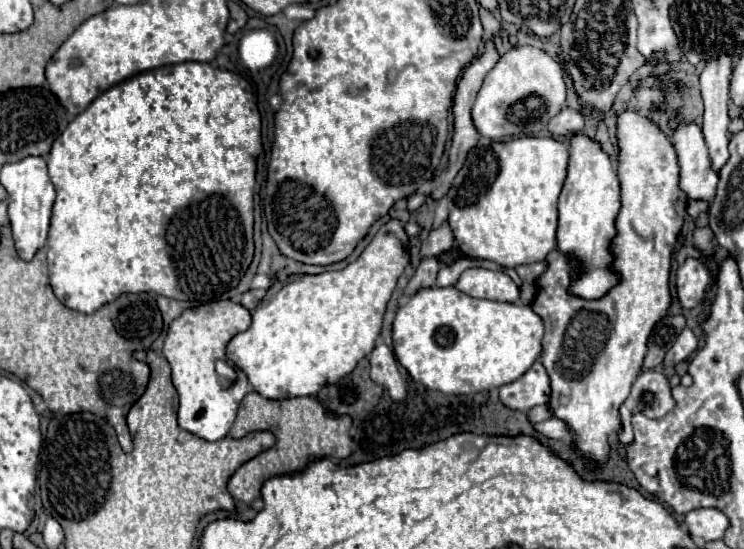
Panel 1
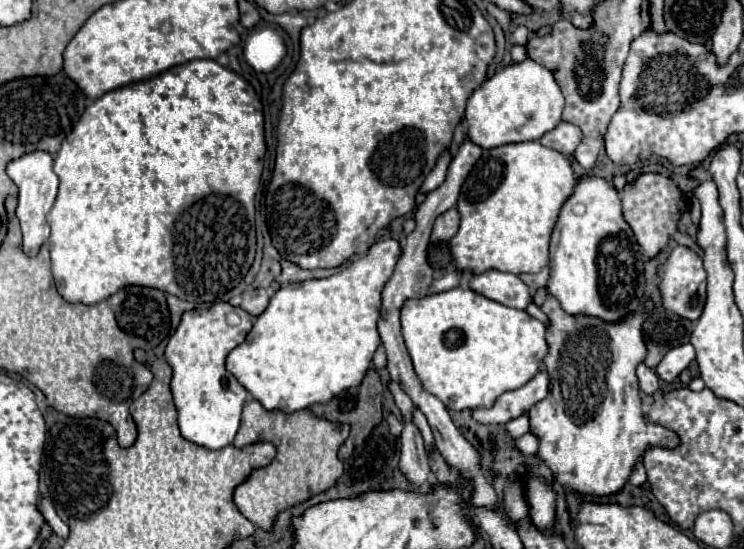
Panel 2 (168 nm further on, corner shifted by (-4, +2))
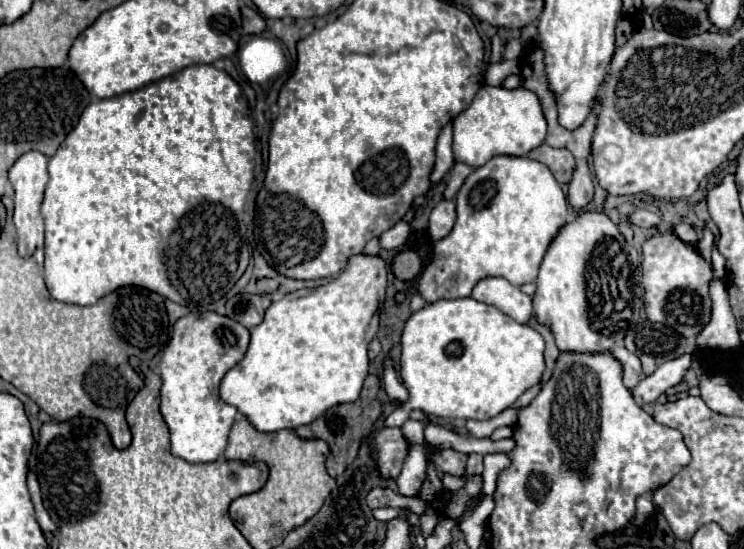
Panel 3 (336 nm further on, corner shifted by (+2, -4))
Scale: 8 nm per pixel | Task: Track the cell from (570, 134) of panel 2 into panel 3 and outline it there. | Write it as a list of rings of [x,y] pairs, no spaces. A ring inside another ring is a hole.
[[[542,144],[534,148],[528,154],[528,158],[546,164],[548,170],[552,170],[552,176],[556,178],[558,184],[568,184],[572,180],[572,172],[576,170],[574,156],[564,148],[552,148],[548,144]]]

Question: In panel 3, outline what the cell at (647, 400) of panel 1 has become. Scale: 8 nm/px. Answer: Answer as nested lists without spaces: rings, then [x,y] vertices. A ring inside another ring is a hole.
[[[616,346],[610,354],[622,364],[622,380],[624,380],[624,386],[626,388],[634,388],[640,382],[640,374],[642,374],[638,356],[632,354],[632,352],[628,352],[624,346]]]

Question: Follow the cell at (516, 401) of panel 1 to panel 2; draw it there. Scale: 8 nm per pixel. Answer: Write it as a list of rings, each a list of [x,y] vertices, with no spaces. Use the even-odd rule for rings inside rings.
[[[540,368],[540,372],[530,382],[516,390],[504,392],[490,408],[476,408],[472,416],[482,424],[506,424],[526,414],[538,400],[544,400],[546,394],[548,394],[548,374],[544,368]]]

